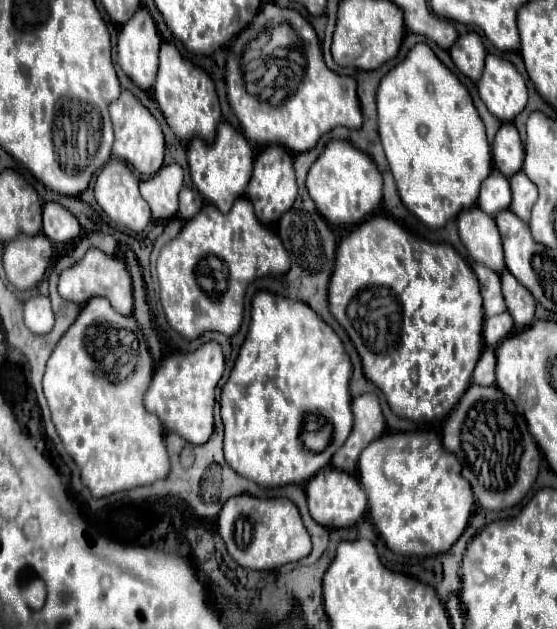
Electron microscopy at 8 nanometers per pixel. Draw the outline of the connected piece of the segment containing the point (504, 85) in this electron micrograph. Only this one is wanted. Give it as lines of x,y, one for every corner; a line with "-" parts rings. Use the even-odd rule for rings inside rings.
487,55
477,89
487,109
503,123
513,121
527,103
523,75
513,67
513,63
497,55

